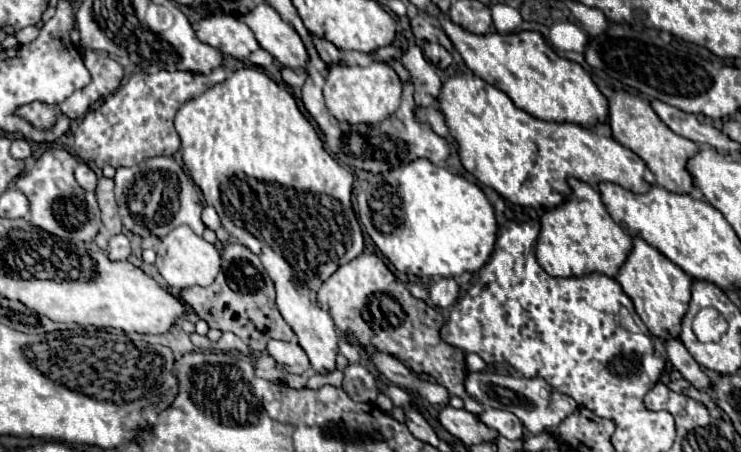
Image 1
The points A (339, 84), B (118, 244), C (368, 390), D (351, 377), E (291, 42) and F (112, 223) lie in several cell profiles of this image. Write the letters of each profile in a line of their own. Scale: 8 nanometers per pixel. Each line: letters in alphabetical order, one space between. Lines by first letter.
A
B
C D
E
F

